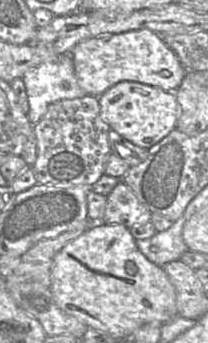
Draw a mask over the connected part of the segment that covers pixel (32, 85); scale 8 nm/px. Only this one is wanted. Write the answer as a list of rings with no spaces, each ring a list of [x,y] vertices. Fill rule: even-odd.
[[[69,53],[30,69],[22,80],[29,103],[27,116],[33,125],[41,120],[51,104],[87,95],[77,82],[73,60]]]

